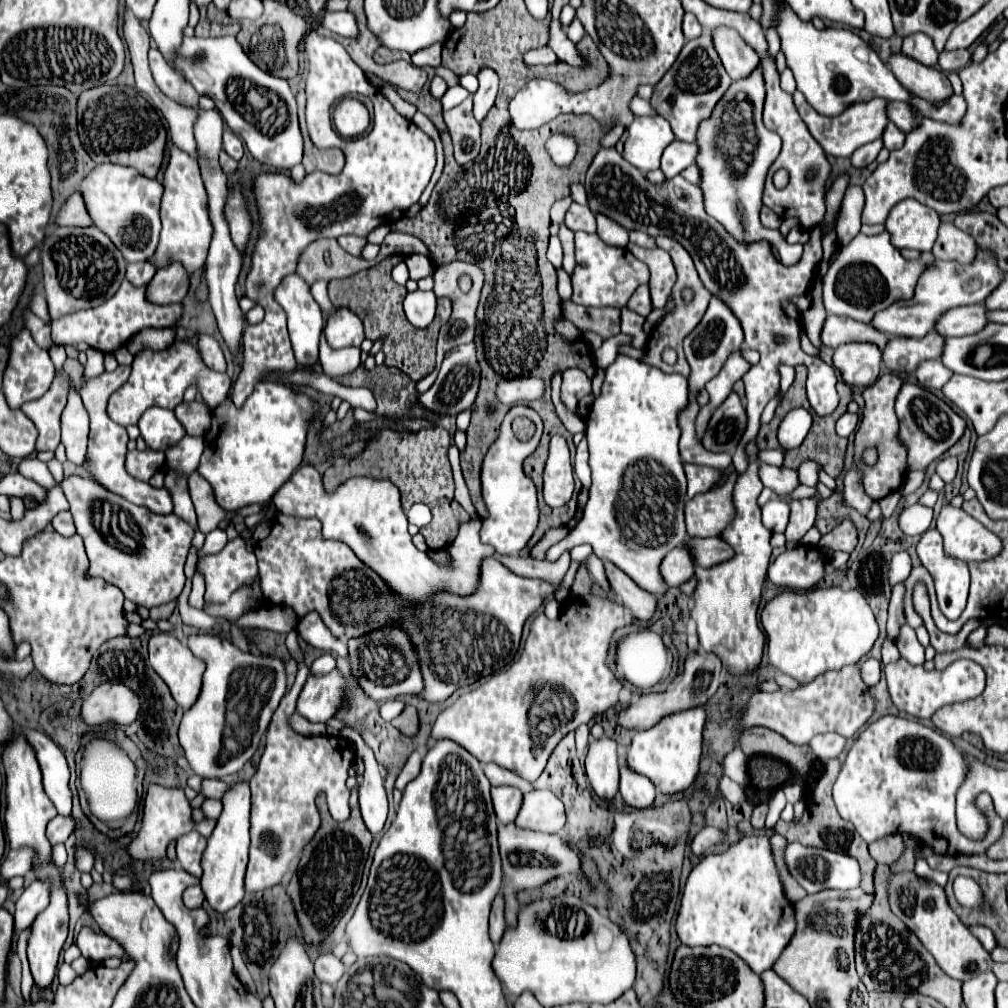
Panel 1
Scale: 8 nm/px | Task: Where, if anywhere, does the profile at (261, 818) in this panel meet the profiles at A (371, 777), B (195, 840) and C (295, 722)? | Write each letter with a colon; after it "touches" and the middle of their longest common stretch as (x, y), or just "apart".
A: touches (349, 743)
B: apart
C: touches (299, 732)

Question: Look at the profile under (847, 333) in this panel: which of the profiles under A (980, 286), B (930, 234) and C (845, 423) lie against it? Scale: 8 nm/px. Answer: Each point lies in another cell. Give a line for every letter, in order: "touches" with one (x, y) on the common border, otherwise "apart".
A: touches (879, 330)
B: apart
C: apart

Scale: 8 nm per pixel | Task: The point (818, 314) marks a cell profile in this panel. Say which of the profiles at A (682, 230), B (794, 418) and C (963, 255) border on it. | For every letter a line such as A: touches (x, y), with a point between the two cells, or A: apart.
A: touches (801, 323)
B: apart
C: apart

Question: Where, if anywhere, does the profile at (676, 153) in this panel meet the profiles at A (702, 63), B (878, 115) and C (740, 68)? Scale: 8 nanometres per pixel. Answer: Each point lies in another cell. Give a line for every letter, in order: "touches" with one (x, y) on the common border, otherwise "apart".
A: touches (685, 141)
B: apart
C: apart

